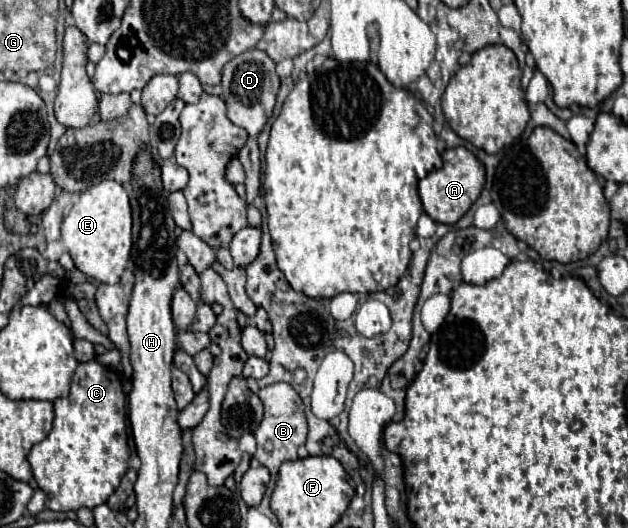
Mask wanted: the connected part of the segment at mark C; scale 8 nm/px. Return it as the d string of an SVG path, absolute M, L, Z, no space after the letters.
M97 360L81 362L73 374L69 396L53 404L53 428L27 456L37 486L47 494L45 506L55 512L67 512L81 506L95 508L105 504L129 468L125 392L121 390L121 378Z

